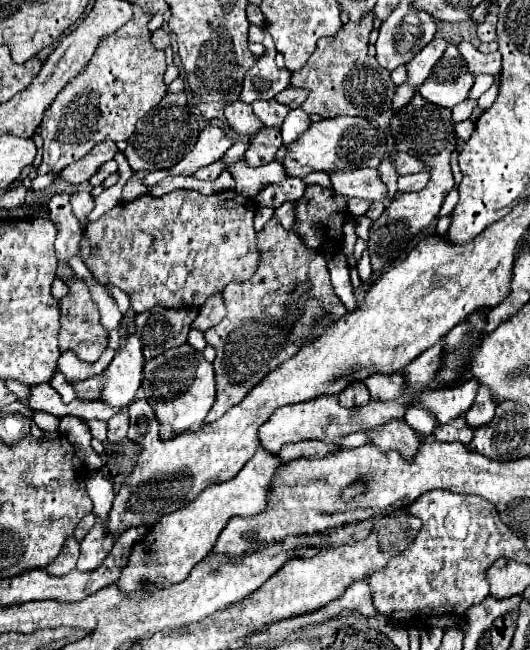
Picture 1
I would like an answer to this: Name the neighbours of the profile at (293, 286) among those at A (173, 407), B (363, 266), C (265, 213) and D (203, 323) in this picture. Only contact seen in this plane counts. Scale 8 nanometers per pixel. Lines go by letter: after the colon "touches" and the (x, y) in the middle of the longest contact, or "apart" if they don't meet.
A: touches (215, 391)
B: apart
C: touches (265, 224)
D: touches (223, 317)

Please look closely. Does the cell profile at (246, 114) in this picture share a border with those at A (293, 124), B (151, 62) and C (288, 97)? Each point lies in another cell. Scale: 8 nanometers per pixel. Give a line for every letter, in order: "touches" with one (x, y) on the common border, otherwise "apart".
A: apart
B: apart
C: apart

